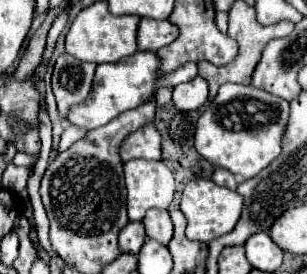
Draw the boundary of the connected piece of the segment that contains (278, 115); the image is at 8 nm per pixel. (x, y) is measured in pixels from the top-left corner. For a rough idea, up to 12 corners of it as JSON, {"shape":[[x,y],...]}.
{"shape":[[224,83],[196,123],[214,167],[252,179],[280,155],[288,101]]}

